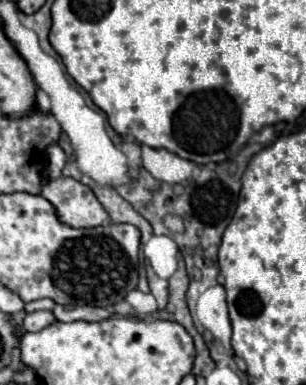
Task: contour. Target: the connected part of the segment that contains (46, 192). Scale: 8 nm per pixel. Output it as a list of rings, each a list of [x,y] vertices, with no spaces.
[[[59,176],[43,182],[41,196],[57,208],[59,220],[73,228],[95,228],[111,222],[95,194],[79,180]]]

